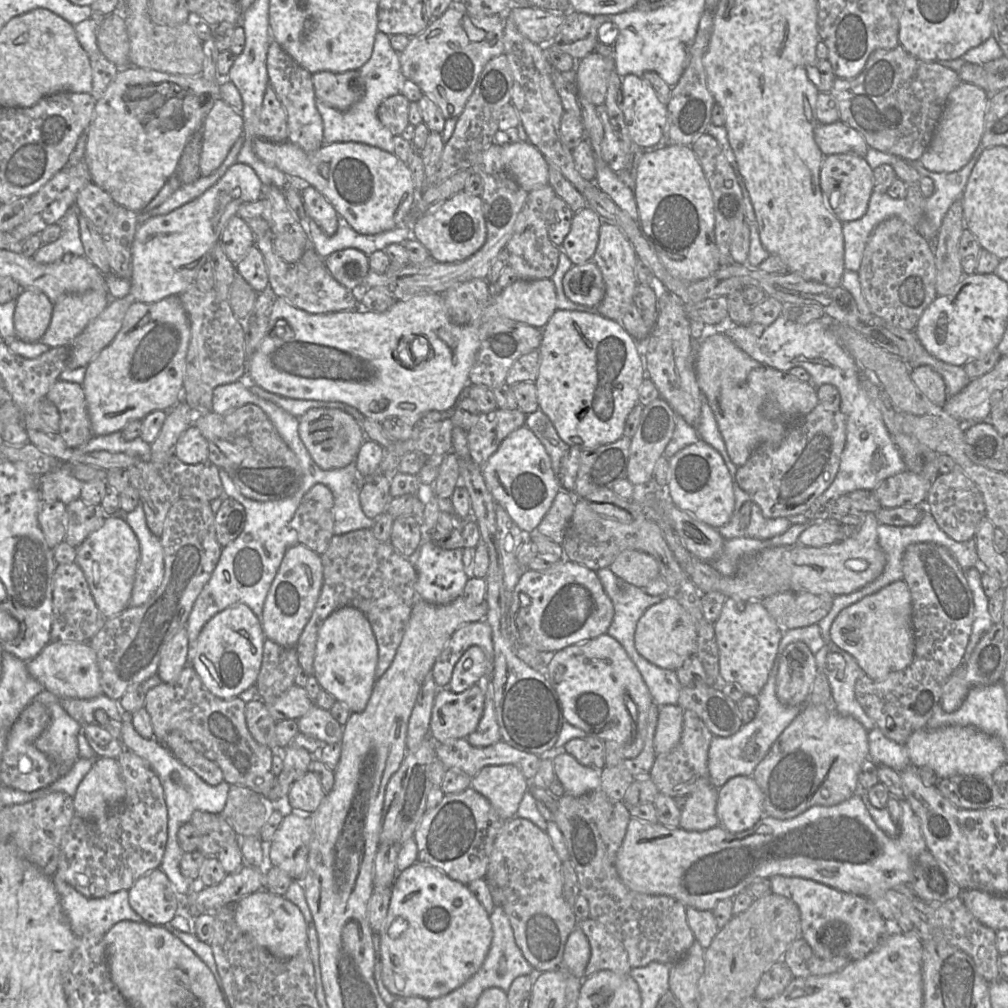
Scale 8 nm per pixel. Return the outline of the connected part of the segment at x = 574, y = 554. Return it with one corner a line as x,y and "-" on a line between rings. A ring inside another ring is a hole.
575,498
574,511
565,530
561,547
566,560
595,572
602,568
609,568
624,550
639,550
651,555
659,566
659,577
663,578
667,584
666,596
676,599
698,627
704,620
701,593
676,560
657,523
645,515
638,517
632,523
624,524
599,515
583,499

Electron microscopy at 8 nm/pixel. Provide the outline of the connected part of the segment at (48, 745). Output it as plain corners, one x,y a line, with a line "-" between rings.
45,690
35,701
42,703
50,714
50,723
35,740
35,747
54,761
62,777
80,758
77,737
84,735
81,724
69,716
53,693

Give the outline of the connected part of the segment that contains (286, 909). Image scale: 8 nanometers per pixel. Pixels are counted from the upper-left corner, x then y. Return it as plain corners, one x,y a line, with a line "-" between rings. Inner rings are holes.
260,890
240,899
234,906
238,927
257,944
280,960
294,957
308,943
307,923
300,909
284,895

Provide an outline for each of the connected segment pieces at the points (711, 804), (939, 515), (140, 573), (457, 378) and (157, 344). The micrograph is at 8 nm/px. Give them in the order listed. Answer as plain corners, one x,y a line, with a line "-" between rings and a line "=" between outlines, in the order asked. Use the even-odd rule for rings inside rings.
705,785
687,796
681,810
679,828
686,831
705,831
719,825
716,814
718,789
=
959,468
950,473
937,476
931,484
925,506
939,527
949,537
958,542
975,540
978,526
982,518
986,516
982,493
975,483
=
141,502
124,519
140,545
140,558
129,606
140,606
158,589
164,577
164,553
160,538
148,528
=
541,279
534,281
517,280
513,284
504,288
503,291
494,299
490,300
484,307
480,315
467,325
457,325
451,321
448,314
447,306
442,295
436,293
418,294
412,296
407,300
397,300
392,307
384,312
372,312
368,310
356,309
321,314
312,314
306,312
294,306
284,297
277,297
271,307
266,334
255,352
251,355
251,357
246,359
246,380
251,385
257,385
268,392
272,392
274,394
287,398
343,402
350,406
353,406
365,417
372,419
373,421
376,421
380,424
382,424
382,422
388,418
399,418
405,423
411,426
415,426
418,420
420,420
420,418
426,412
446,412
449,409
454,409
462,390
467,386
472,385
469,381
469,372
476,358
480,340
480,329
484,323
486,323
487,321
494,321
495,318
507,318
542,330
556,310
556,289
552,279
-
416,336
426,337
431,347
431,351
424,360
418,361
413,366
406,366
396,357
396,350
401,340
406,340
407,344
=
170,296
153,303
135,302
129,307
113,341
86,366
81,384
94,436
121,432
129,422
142,420
153,411
168,412
182,399
190,338
188,317
179,296

